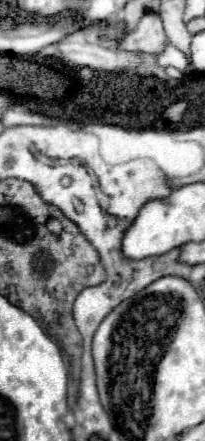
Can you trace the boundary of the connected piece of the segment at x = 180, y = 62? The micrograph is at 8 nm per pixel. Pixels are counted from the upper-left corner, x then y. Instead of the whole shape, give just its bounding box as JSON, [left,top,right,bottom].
[156,46,188,72]

